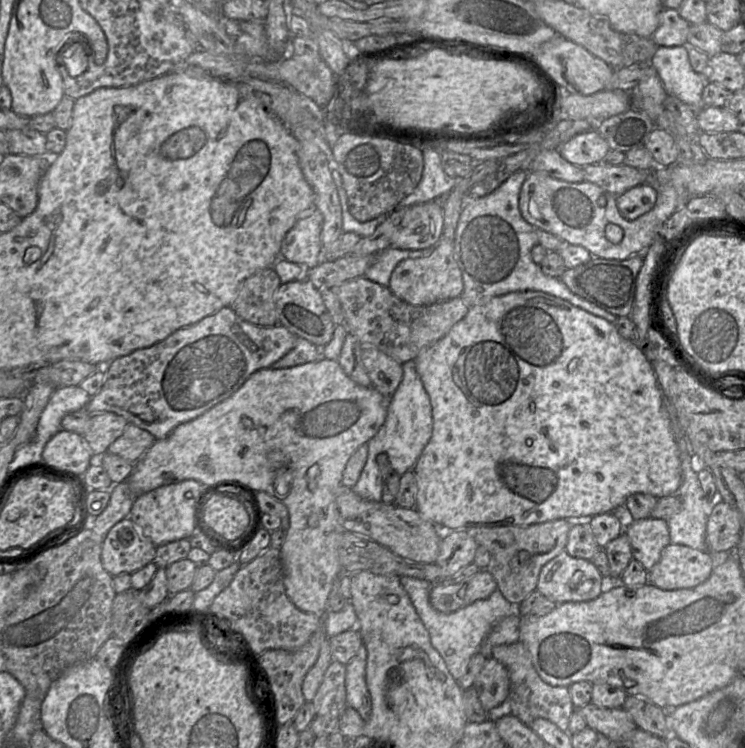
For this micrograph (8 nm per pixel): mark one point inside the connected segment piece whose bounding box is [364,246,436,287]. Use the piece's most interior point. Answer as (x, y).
(380, 271)

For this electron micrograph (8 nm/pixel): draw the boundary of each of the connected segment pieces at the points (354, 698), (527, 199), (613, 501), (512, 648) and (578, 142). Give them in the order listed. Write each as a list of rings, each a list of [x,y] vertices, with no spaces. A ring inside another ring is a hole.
[[[361,645],[355,657],[348,662],[345,673],[345,689],[347,706],[355,709],[364,721],[371,713],[371,697],[366,684],[367,651]]]
[[[530,172],[520,191],[519,210],[524,220],[532,226],[571,245],[582,246],[592,257],[626,260],[643,254],[657,237],[661,225],[693,197],[683,185],[674,185],[671,181],[660,184],[656,191],[654,207],[635,220],[627,220],[617,207],[616,196],[596,184],[587,181],[569,183],[545,173]]]
[[[539,291],[510,292],[505,295],[492,297],[481,305],[469,308],[466,316],[457,322],[440,340],[423,350],[415,359],[418,375],[429,396],[432,407],[432,434],[421,455],[413,467],[417,485],[415,509],[425,519],[437,525],[441,531],[454,531],[476,527],[494,527],[501,525],[529,526],[556,519],[568,519],[571,522],[588,521],[595,515],[613,512],[618,507],[624,507],[626,499],[634,493],[652,494],[657,498],[676,494],[682,481],[681,462],[678,444],[670,430],[668,412],[664,407],[664,397],[658,386],[658,381],[651,363],[642,349],[635,343],[620,336],[614,324],[576,307],[566,300]]]
[[[521,640],[509,645],[495,646],[492,649],[492,658],[501,662],[509,672],[509,701],[513,716],[528,726],[537,718],[547,719],[562,731],[568,732],[570,717],[575,710],[569,687],[546,683],[533,666],[530,653]]]
[[[596,129],[578,133],[558,148],[565,160],[579,167],[598,164],[609,150],[607,141]]]

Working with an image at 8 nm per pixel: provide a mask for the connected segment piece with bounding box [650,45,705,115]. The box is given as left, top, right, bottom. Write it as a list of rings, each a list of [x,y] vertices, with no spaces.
[[[687,45],[658,46],[650,65],[657,72],[668,95],[694,108],[696,115],[705,107],[702,102],[705,78],[692,68]]]

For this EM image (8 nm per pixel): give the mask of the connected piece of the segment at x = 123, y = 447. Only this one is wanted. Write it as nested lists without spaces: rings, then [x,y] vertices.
[[[128,424],[120,437],[107,449],[108,453],[118,455],[135,464],[153,445],[154,436],[133,424]]]

